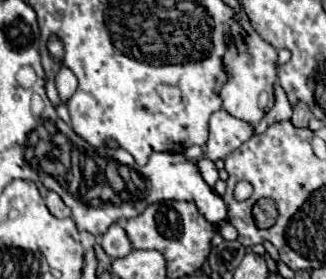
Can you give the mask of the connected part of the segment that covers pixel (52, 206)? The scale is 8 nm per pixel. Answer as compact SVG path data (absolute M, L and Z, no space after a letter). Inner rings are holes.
M49 192L45 202L47 202L47 208L53 216L57 216L57 218L69 218L71 216L71 210L65 206L65 202L55 192Z

